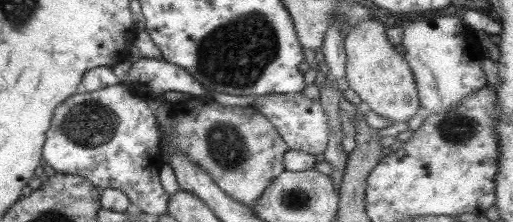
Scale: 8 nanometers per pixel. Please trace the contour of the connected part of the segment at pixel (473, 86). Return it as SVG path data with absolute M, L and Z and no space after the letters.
M438 16L426 20L410 21L401 26L401 46L405 53L402 55L412 73L421 112L425 115L444 115L449 108L454 108L465 96L474 94L486 86L486 79L481 69L481 60L486 56L483 47L477 40L476 31L467 27L456 16Z

